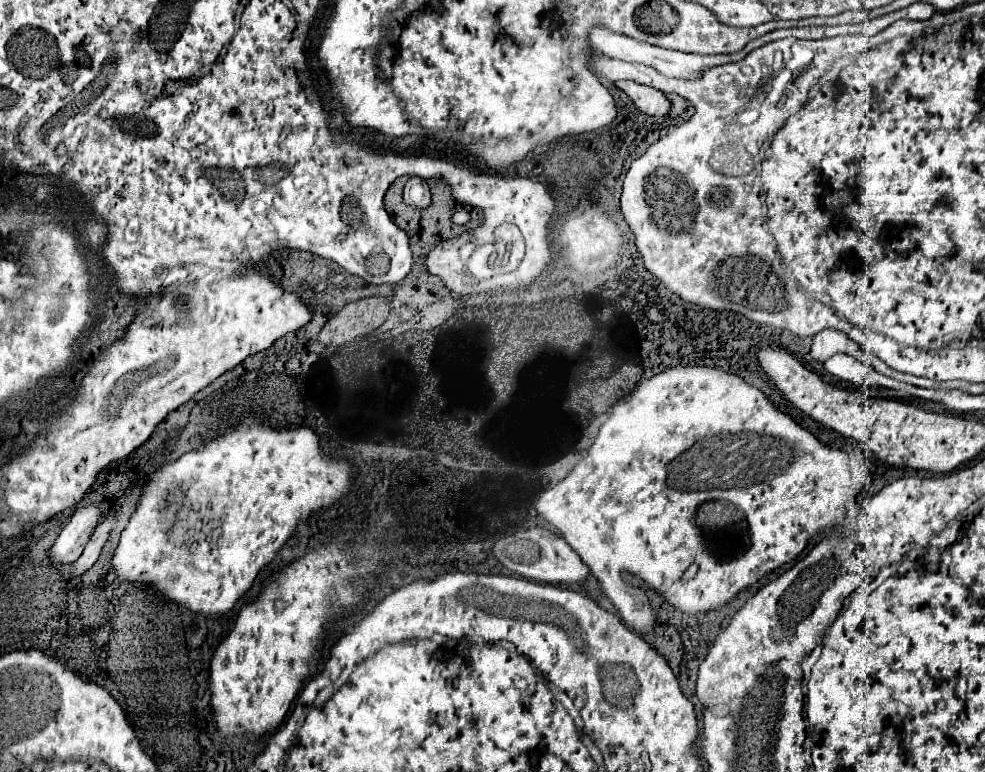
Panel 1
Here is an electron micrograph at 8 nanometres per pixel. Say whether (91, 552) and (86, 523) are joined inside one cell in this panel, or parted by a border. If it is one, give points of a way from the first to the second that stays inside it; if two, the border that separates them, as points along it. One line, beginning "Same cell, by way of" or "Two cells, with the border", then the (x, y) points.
Two cells, with the border (72, 565), (82, 555), (86, 544), (90, 541), (102, 518)

